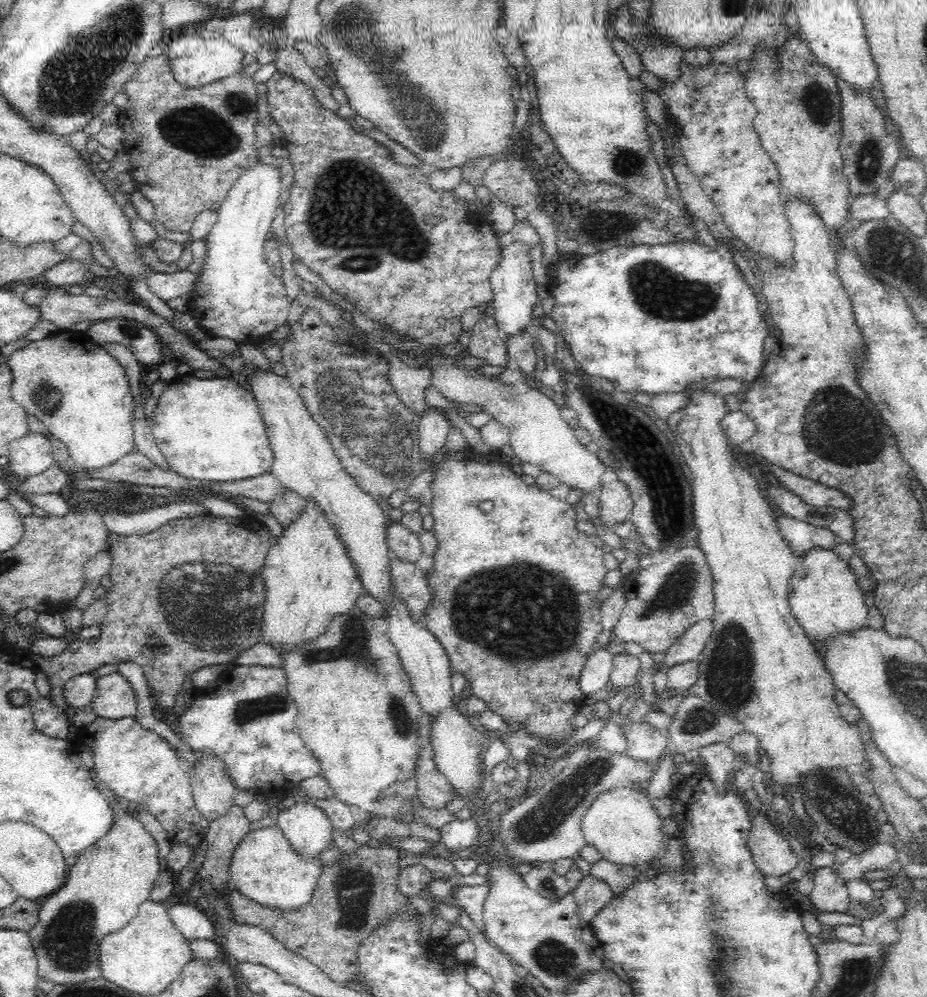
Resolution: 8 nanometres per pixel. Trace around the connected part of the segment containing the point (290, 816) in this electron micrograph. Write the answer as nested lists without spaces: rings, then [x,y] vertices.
[[[296,803],[279,812],[277,826],[282,829],[296,855],[304,860],[319,858],[334,842],[330,819],[312,804]]]

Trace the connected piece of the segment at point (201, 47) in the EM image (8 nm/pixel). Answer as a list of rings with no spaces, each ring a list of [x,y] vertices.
[[[184,36],[184,40],[174,40],[170,50],[166,52],[168,65],[170,65],[172,76],[178,84],[184,87],[198,88],[227,76],[243,72],[242,60],[245,53],[236,48],[236,45],[229,43],[223,38],[209,38],[196,40],[196,36]]]

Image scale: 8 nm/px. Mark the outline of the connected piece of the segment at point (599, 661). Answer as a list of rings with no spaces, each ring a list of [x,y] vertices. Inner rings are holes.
[[[601,647],[594,656],[587,658],[579,682],[580,689],[586,696],[607,689],[613,668],[613,657],[613,653]]]

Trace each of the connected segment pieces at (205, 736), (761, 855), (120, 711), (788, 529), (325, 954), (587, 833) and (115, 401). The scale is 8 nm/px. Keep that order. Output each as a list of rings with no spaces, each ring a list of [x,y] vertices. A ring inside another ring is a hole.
[[[233,665],[218,680],[206,688],[194,690],[190,707],[178,715],[177,735],[202,757],[215,756],[222,760],[226,773],[241,788],[262,795],[289,796],[299,782],[320,773],[317,759],[305,748],[296,727],[297,706],[287,692],[286,672],[280,668]]]
[[[748,836],[748,850],[766,876],[782,876],[797,866],[796,855],[782,836]]]
[[[115,673],[98,678],[96,692],[89,705],[98,717],[119,719],[133,717],[137,702],[132,686],[119,673]]]
[[[784,514],[775,519],[783,541],[795,553],[797,560],[800,560],[812,548],[832,549],[837,542],[830,529],[814,526]]]
[[[362,846],[356,854],[344,854],[342,862],[322,868],[321,877],[310,902],[295,911],[280,911],[260,905],[243,896],[236,889],[228,892],[228,902],[232,908],[232,922],[254,924],[269,932],[284,948],[299,954],[318,967],[330,980],[355,980],[359,976],[356,948],[384,920],[396,912],[416,910],[406,902],[397,890],[398,855],[392,847],[368,848]]]
[[[618,787],[600,793],[581,818],[581,830],[583,830],[585,842],[597,848],[598,852],[602,854],[602,859],[620,866],[635,867],[636,864],[658,860],[658,856],[667,849],[665,840],[672,833],[668,828],[667,821],[660,817],[652,802],[653,800],[646,794],[640,793],[634,788]]]
[[[88,337],[88,346],[74,346],[72,340],[38,340],[28,343],[7,358],[13,374],[12,398],[27,415],[34,415],[67,446],[71,462],[88,474],[110,466],[135,450],[133,437],[133,398],[124,367]]]

